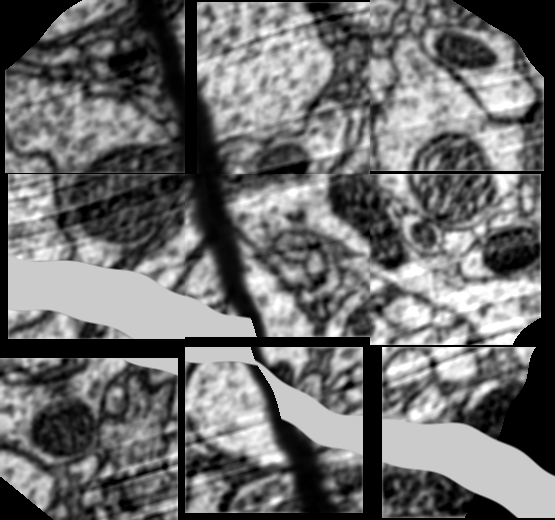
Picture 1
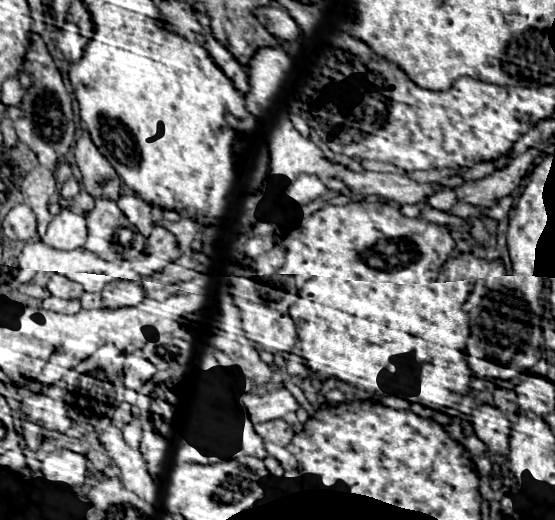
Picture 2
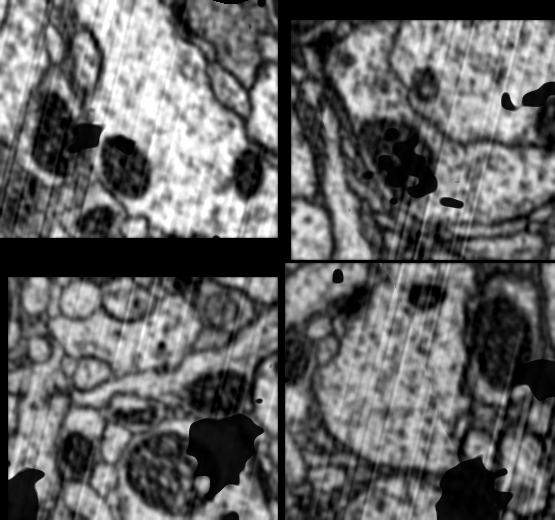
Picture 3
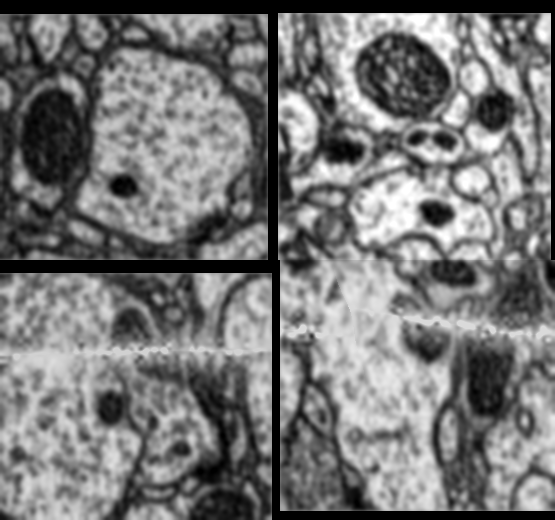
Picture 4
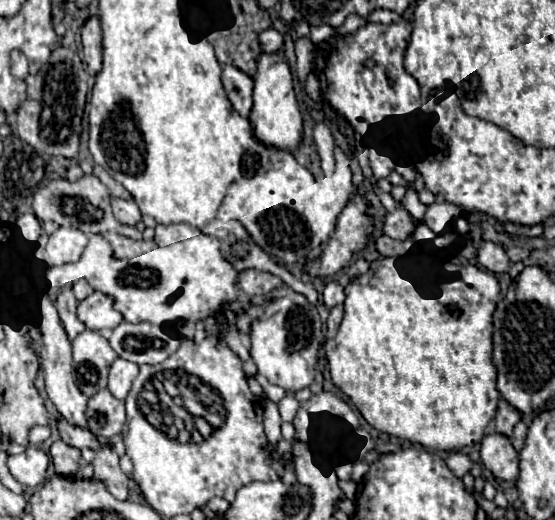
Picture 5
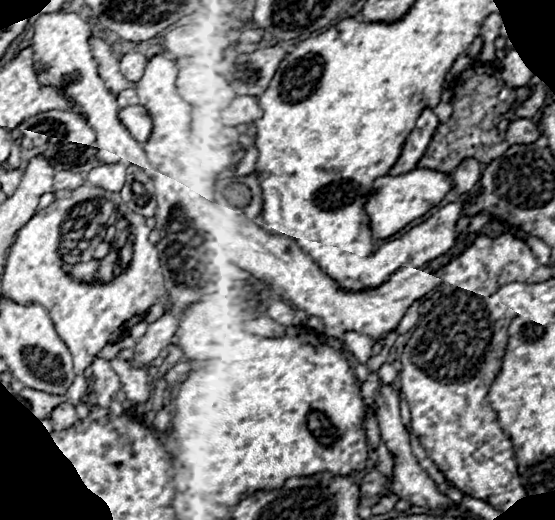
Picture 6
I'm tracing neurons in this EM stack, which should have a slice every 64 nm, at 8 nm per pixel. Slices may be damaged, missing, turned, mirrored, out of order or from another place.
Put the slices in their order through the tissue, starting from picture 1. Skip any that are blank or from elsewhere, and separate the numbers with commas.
1, 2, 6, 3, 4, 5

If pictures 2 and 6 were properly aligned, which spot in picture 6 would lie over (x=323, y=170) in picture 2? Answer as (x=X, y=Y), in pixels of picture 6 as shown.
(x=378, y=351)

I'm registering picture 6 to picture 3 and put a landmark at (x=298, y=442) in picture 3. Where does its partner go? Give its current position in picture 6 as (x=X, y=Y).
(x=162, y=355)

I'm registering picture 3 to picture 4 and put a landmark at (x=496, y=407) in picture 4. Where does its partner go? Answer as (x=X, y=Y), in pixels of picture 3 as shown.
(x=39, y=94)

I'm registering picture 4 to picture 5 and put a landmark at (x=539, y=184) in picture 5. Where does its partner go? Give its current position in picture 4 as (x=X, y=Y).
(x=35, y=303)

